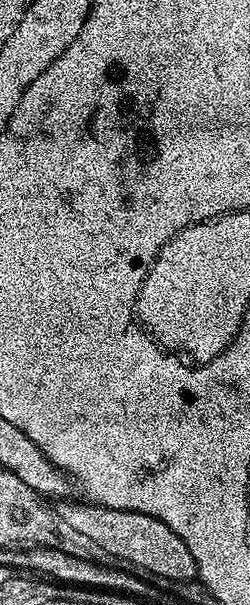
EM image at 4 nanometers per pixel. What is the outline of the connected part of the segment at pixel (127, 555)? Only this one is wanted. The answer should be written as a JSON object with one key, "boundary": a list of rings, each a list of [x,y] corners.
{"boundary":[[[67,499],[60,504],[63,506],[57,509],[58,520],[64,526],[67,524],[73,532],[88,537],[99,548],[100,554],[113,555],[124,566],[136,565],[137,568],[144,569],[163,581],[171,581],[170,583],[194,582],[200,576],[189,547],[181,543],[181,535],[165,527],[161,519],[137,511],[110,509],[98,503],[75,500]]]}

